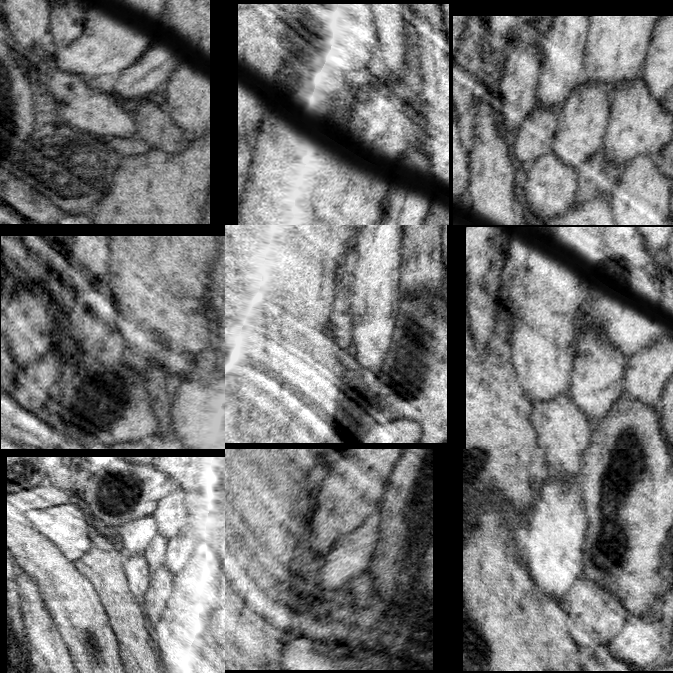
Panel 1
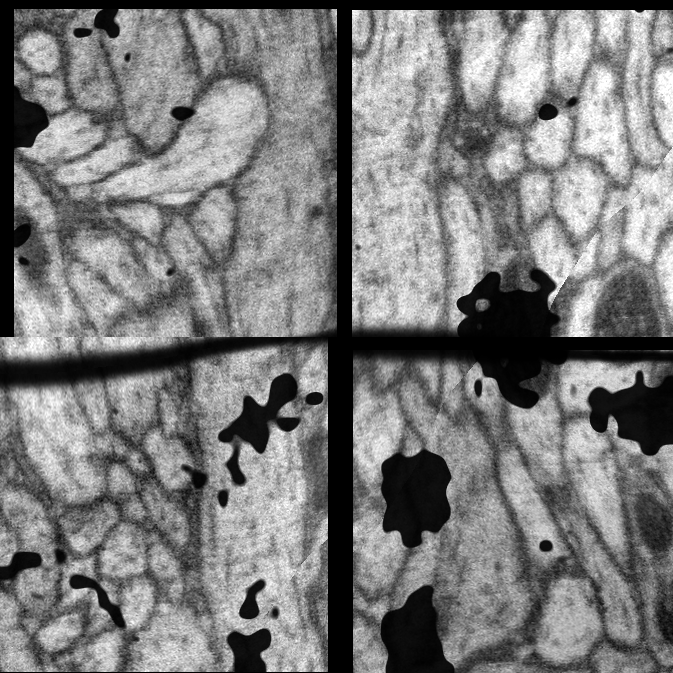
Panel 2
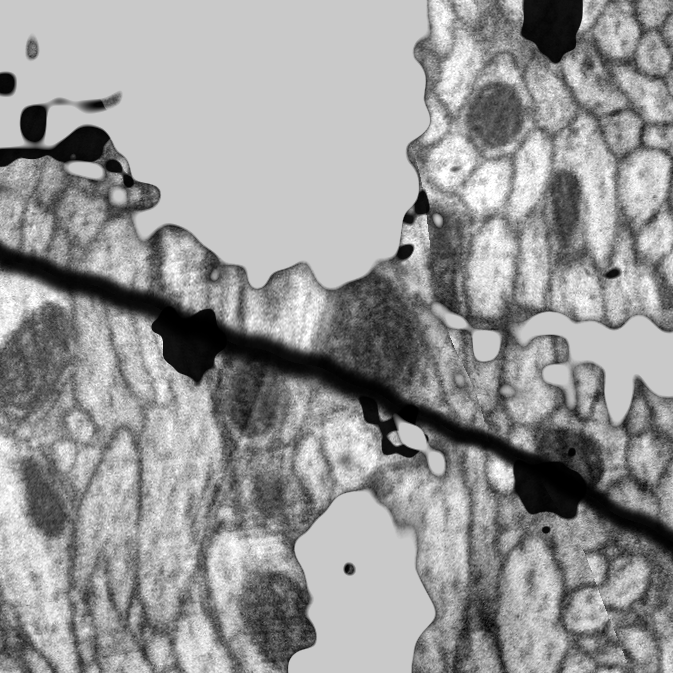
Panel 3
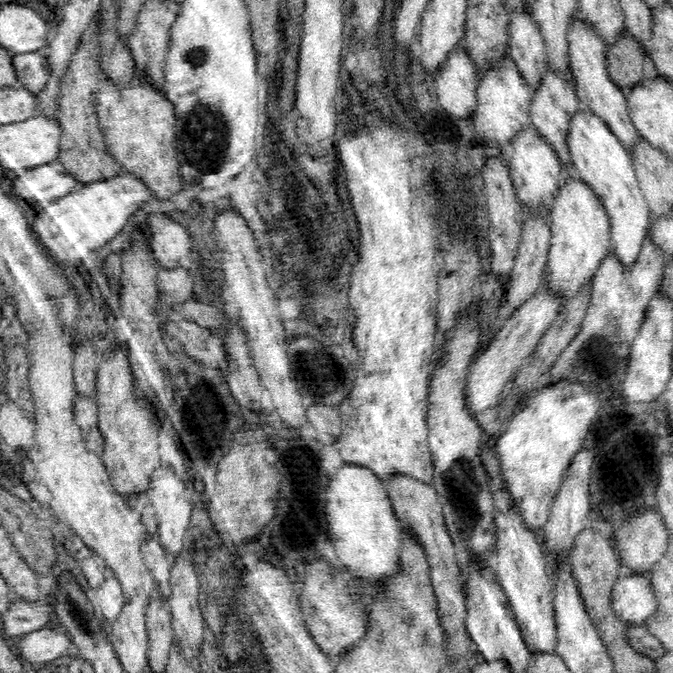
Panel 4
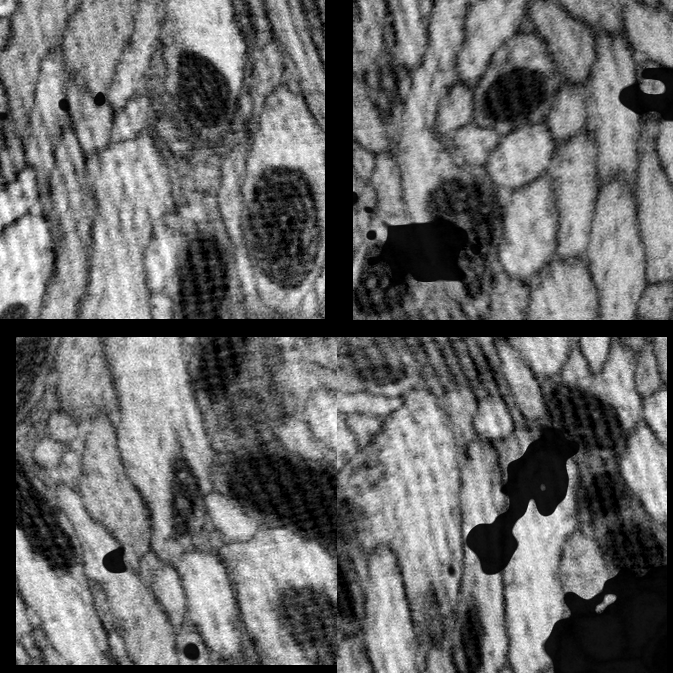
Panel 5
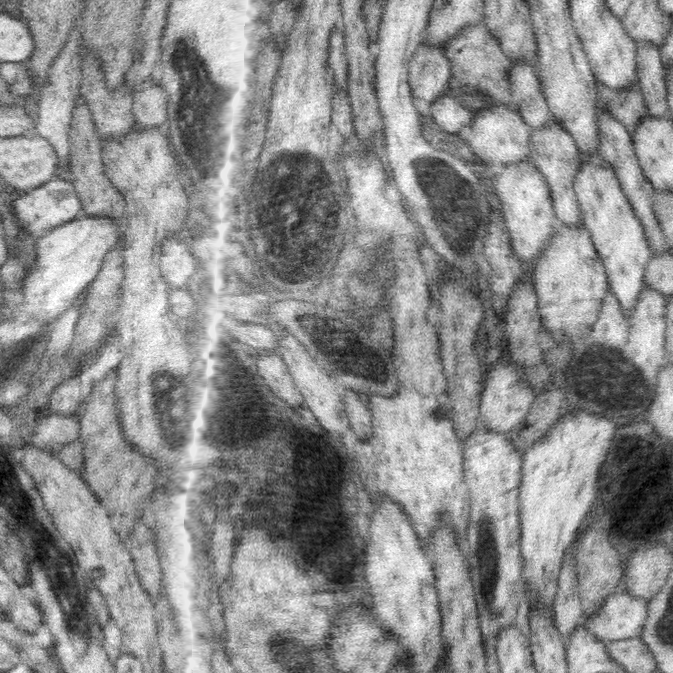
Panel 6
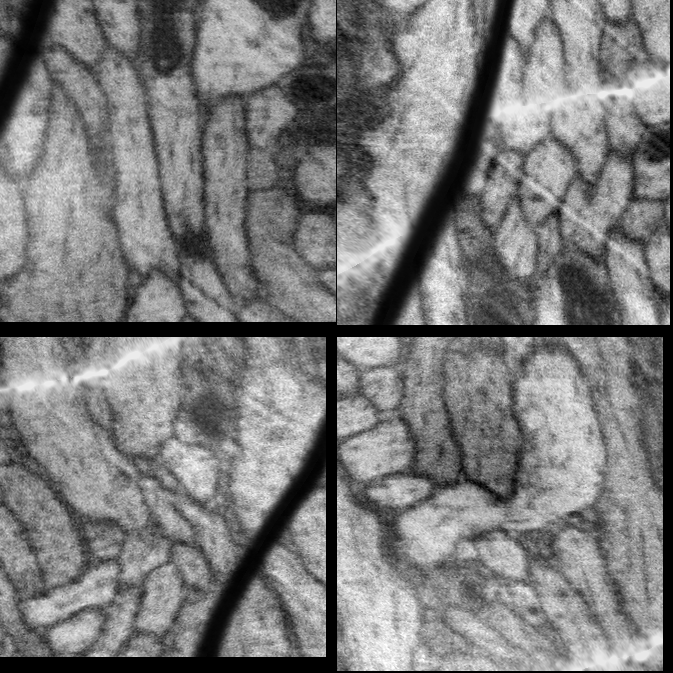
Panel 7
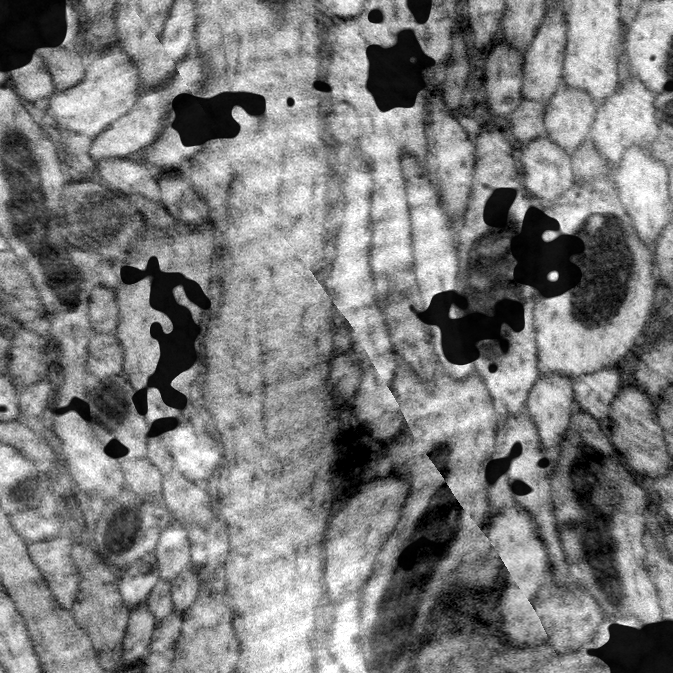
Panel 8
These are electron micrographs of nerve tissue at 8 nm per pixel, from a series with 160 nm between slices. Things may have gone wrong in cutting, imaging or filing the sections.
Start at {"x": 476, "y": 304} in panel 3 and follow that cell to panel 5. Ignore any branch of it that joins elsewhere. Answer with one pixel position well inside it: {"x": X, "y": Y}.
{"x": 531, "y": 234}

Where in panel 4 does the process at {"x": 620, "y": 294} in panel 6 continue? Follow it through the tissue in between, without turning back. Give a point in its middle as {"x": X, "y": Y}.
{"x": 597, "y": 153}

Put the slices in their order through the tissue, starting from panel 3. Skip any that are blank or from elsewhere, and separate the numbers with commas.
3, 5, 6, 4, 7, 2, 8, 1

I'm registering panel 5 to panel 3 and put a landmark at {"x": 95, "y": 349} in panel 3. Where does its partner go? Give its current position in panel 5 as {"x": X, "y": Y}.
{"x": 73, "y": 375}

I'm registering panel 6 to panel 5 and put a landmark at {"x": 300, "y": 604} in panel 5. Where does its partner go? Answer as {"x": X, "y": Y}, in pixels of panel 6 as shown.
{"x": 262, "y": 618}

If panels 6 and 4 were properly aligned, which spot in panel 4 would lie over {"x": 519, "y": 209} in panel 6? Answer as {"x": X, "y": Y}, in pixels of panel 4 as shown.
{"x": 528, "y": 217}

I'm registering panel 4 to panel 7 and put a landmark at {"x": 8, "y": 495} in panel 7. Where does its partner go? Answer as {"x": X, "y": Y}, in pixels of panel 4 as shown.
{"x": 19, "y": 512}

